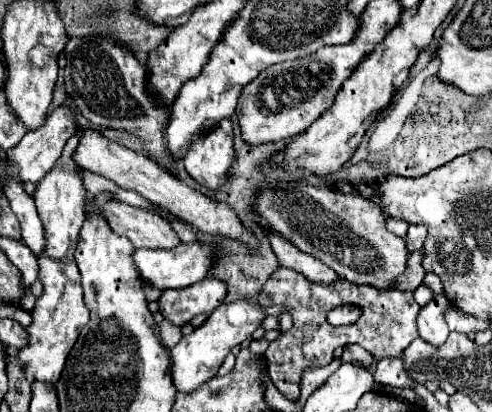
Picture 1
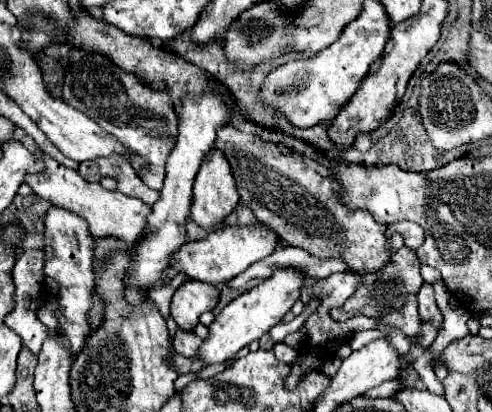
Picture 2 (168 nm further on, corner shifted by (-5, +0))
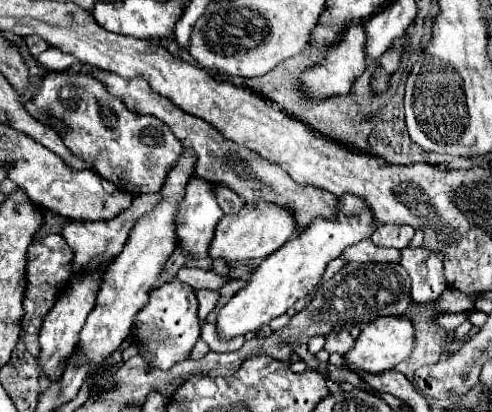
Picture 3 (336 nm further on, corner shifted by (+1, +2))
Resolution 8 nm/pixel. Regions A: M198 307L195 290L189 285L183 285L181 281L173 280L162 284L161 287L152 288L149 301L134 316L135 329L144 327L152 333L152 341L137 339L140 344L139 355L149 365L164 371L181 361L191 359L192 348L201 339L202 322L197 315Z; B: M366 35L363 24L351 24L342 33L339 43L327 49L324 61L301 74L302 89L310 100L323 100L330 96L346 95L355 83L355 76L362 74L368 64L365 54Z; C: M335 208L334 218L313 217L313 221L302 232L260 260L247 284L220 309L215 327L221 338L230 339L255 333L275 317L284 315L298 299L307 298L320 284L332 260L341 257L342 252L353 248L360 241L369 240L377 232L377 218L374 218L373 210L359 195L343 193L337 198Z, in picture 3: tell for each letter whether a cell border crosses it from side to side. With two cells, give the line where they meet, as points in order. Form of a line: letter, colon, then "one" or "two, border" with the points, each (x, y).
A: one
B: one
C: one

